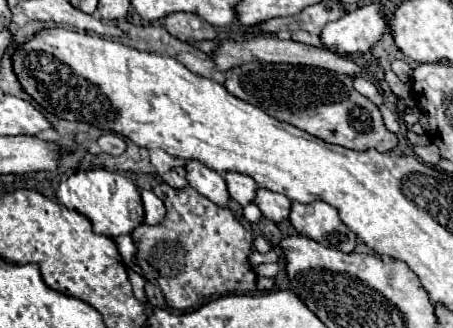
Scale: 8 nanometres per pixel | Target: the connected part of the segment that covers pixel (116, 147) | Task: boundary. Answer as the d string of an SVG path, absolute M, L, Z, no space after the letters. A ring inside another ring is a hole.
M105 133L105 135L101 135L99 139L97 139L97 143L99 143L99 147L101 147L101 151L103 153L107 153L107 155L121 155L123 151L125 151L125 141L123 141L123 137L121 135L117 135L117 133Z

